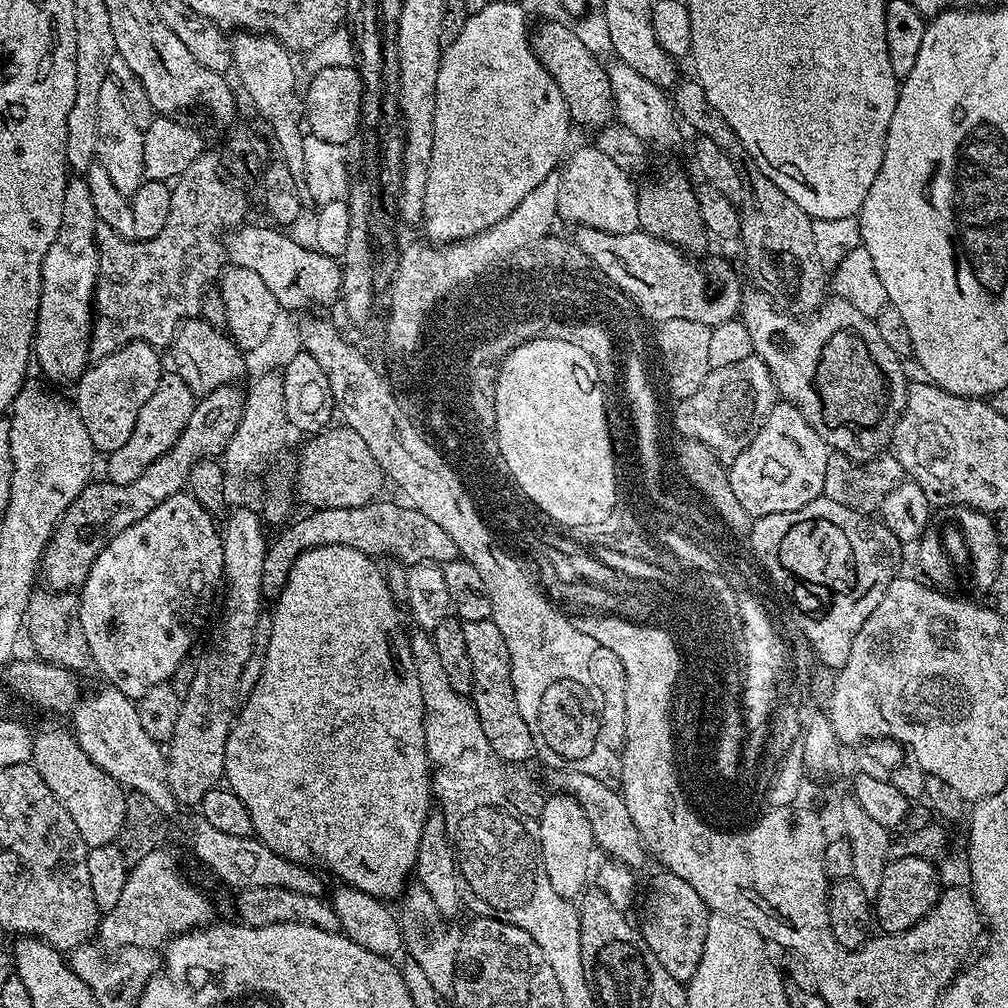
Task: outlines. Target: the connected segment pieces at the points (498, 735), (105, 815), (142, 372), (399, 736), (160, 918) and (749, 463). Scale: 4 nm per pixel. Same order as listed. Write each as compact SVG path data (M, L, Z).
M492 619L478 622L463 621L466 649L473 671L470 699L476 708L478 722L482 722L482 734L490 742L490 750L505 765L520 766L524 760L533 759L536 747L530 734L530 726L518 711L518 698L514 698L514 678L510 674L510 650L506 650L506 638L494 626Z
M46 730L33 737L30 761L50 792L72 817L82 840L88 847L113 843L120 835L125 818L127 793L116 779L89 758L77 744L75 735L64 730Z
M129 340L110 355L100 356L97 364L95 361L87 367L75 383L74 403L97 453L107 454L118 450L118 446L123 446L126 438L130 438L134 422L138 422L138 410L142 410L150 394L158 390L160 377L166 371L165 365L160 365L160 356L161 353L145 340Z
M323 544L306 550L296 559L286 586L275 597L276 609L271 609L270 612L270 646L262 653L264 665L260 668L260 677L257 678L252 693L245 700L243 697L229 730L223 779L227 787L238 794L238 798L242 798L242 806L250 810L255 839L270 846L274 854L316 870L325 868L337 876L337 881L388 902L391 901L391 896L399 897L405 891L409 883L408 876L410 880L413 875L418 841L422 839L422 826L433 807L434 797L424 733L422 686L418 686L418 670L414 670L412 641L409 633L404 633L404 628L400 625L400 612L396 609L398 600L388 589L387 575L382 568L380 572L376 564L379 563L373 557L345 544Z
M164 846L156 848L142 861L131 865L126 887L118 897L114 910L101 915L99 935L108 936L109 942L116 944L112 946L159 949L169 938L199 929L205 922L213 919L212 904L208 901L207 894L199 892L176 869L176 860L166 849Z
M787 402L773 403L768 415L756 429L756 437L727 465L730 490L738 498L738 506L750 517L782 514L798 510L824 495L826 462L830 449L824 439L802 418L795 406Z

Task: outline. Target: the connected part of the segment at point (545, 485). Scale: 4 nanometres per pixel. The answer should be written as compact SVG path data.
M539 340L539 342L526 342L512 350L500 363L500 369L496 380L496 393L494 394L494 406L497 412L497 438L502 455L506 460L506 466L510 468L510 474L516 487L522 493L523 499L530 504L542 506L545 517L554 523L584 524L589 518L599 518L601 515L610 514L615 504L613 486L609 483L610 458L604 455L608 446L608 436L602 434L602 413L600 403L605 400L605 392L596 392L592 384L589 370L592 364L588 364L588 348L573 346L573 344L560 344L553 340Z

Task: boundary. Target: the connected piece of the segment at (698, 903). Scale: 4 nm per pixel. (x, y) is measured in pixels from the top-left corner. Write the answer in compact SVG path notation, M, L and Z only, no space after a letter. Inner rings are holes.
M667 870L657 871L657 876L648 884L648 893L644 896L644 905L640 908L638 927L640 937L650 946L650 954L662 962L662 970L670 974L670 978L687 982L698 968L706 942L708 917L710 910L702 898L698 898L698 890L678 878L678 874Z

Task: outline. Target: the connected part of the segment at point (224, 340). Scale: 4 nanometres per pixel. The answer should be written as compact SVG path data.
M193 318L181 323L180 329L172 339L171 352L171 367L180 375L182 382L190 386L190 390L197 398L218 390L218 386L236 384L240 379L245 379L245 353L233 342L231 336L203 318Z

